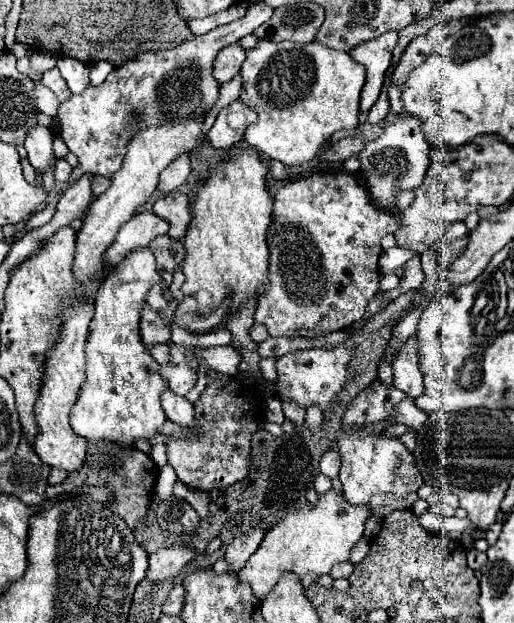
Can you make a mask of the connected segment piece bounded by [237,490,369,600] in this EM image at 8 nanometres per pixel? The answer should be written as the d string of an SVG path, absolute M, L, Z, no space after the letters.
M335 490L319 496L319 504L289 512L279 524L275 524L247 560L245 568L239 570L239 582L247 582L253 588L253 596L265 600L265 596L275 588L283 572L293 572L307 590L321 574L329 574L339 562L349 560L351 548L363 536L363 524L369 518L369 508L351 506Z

